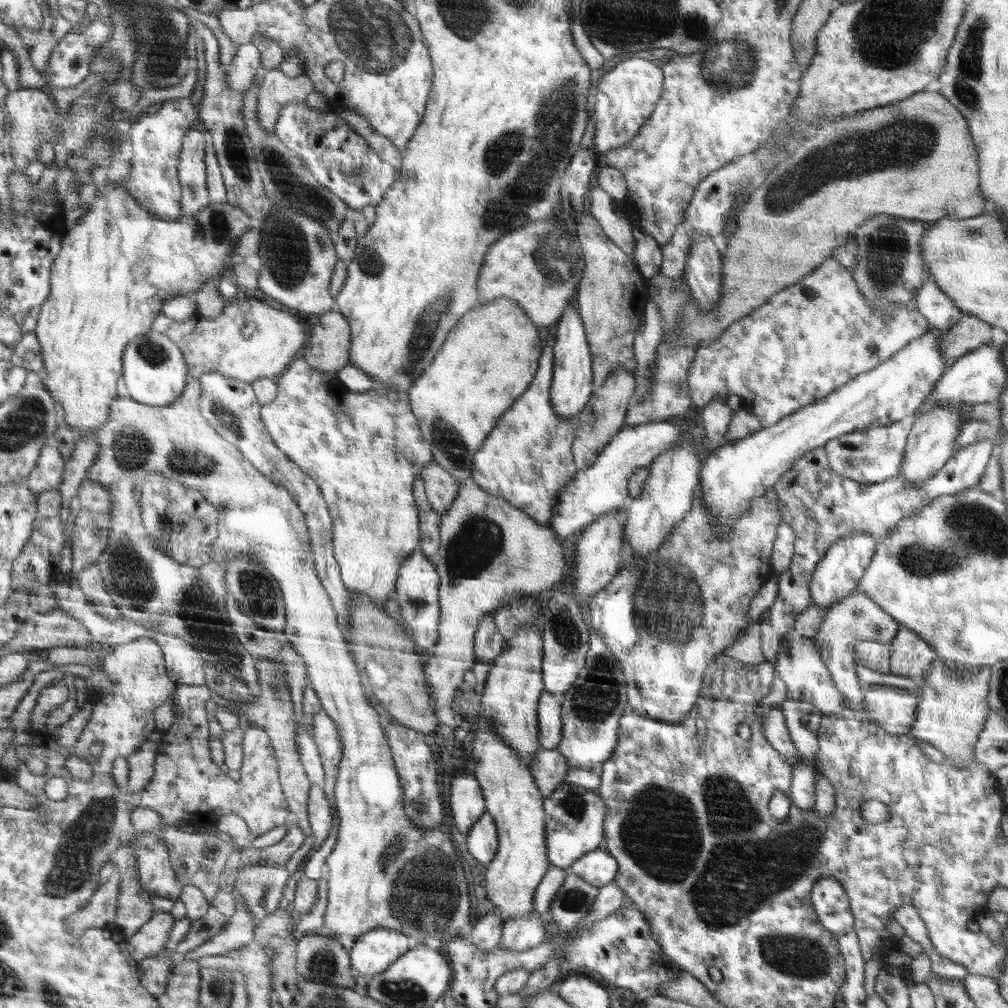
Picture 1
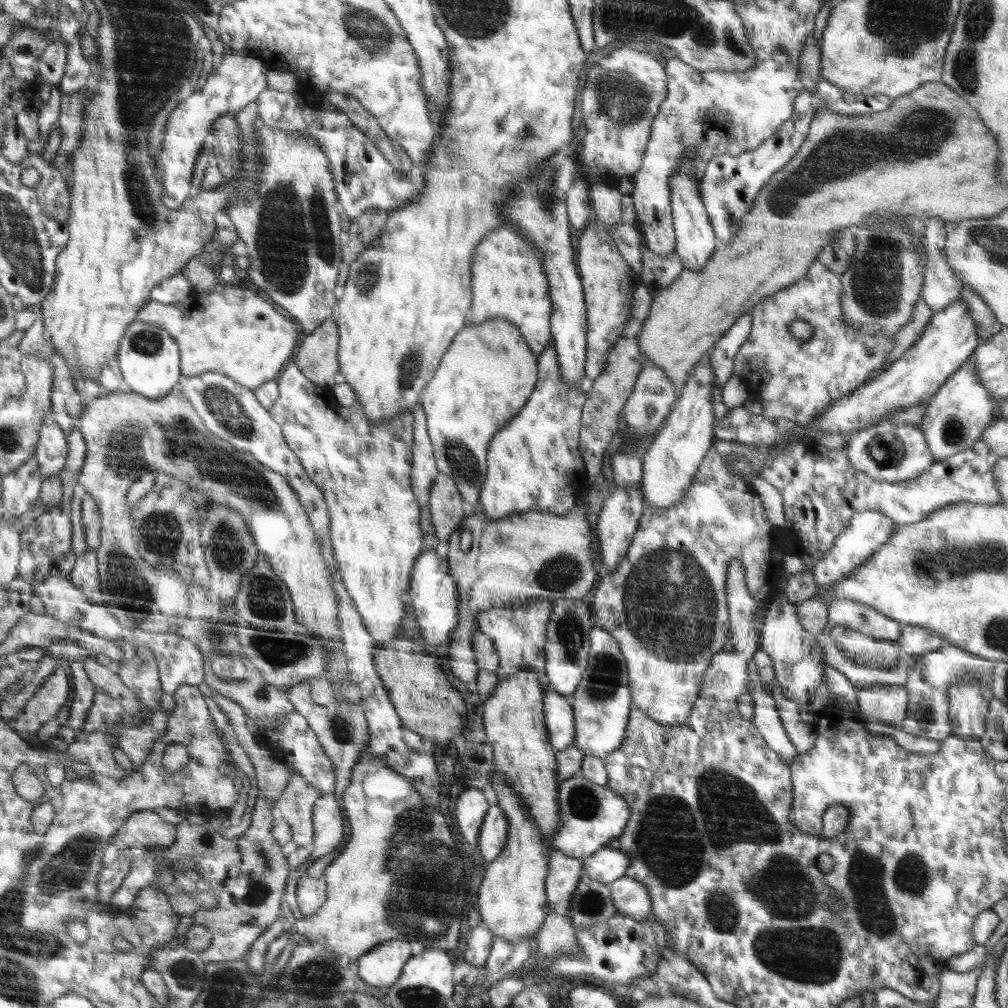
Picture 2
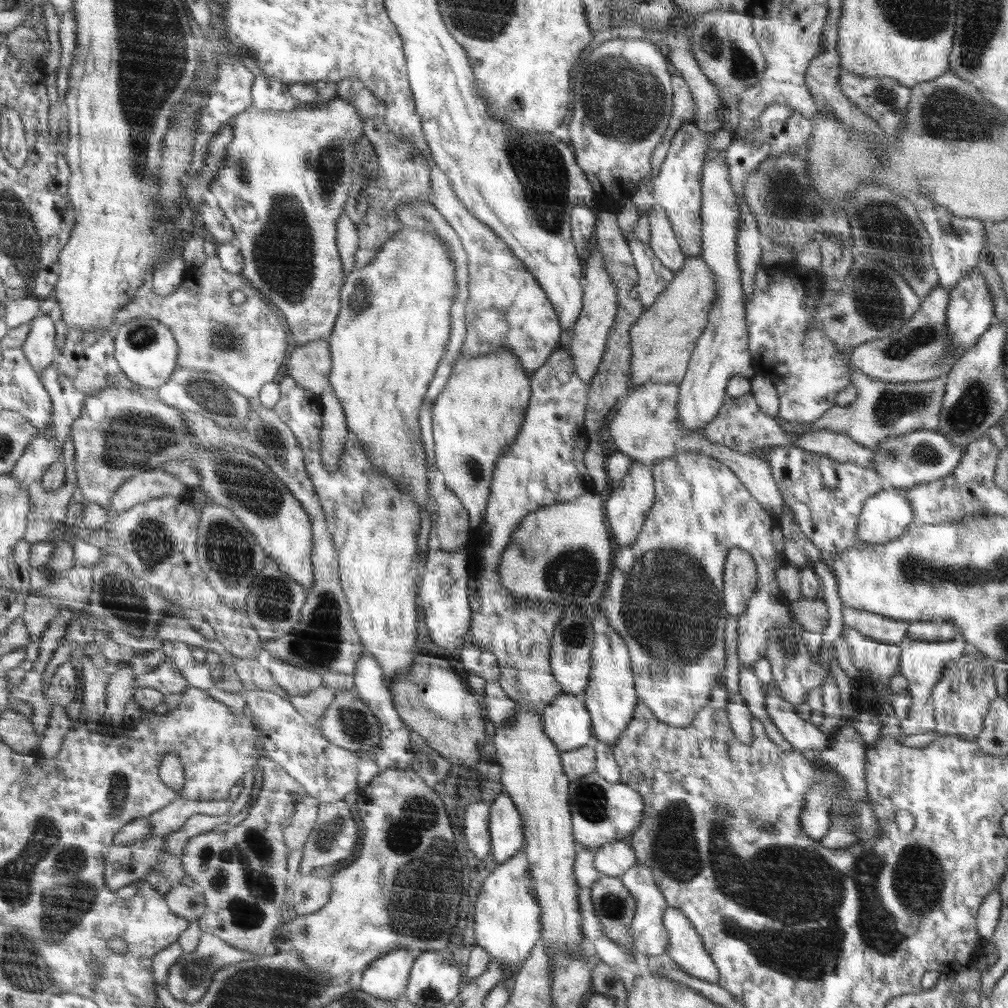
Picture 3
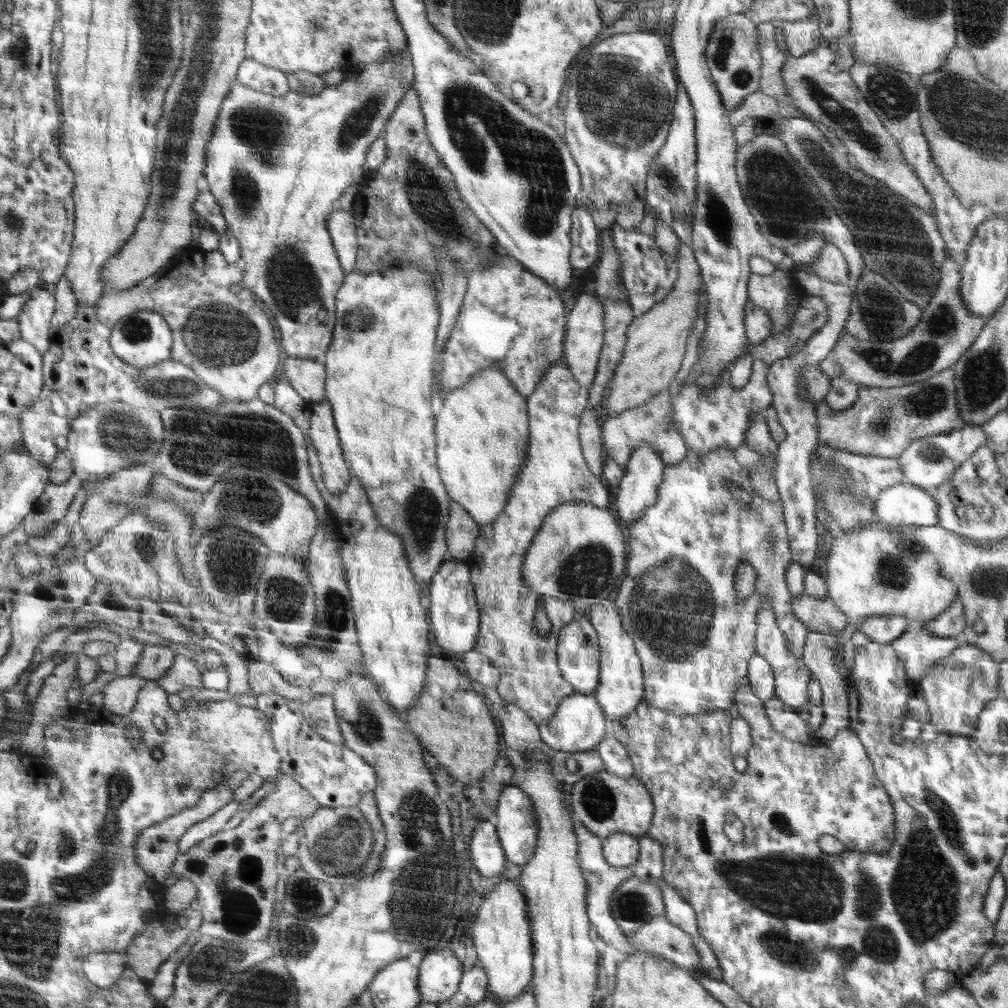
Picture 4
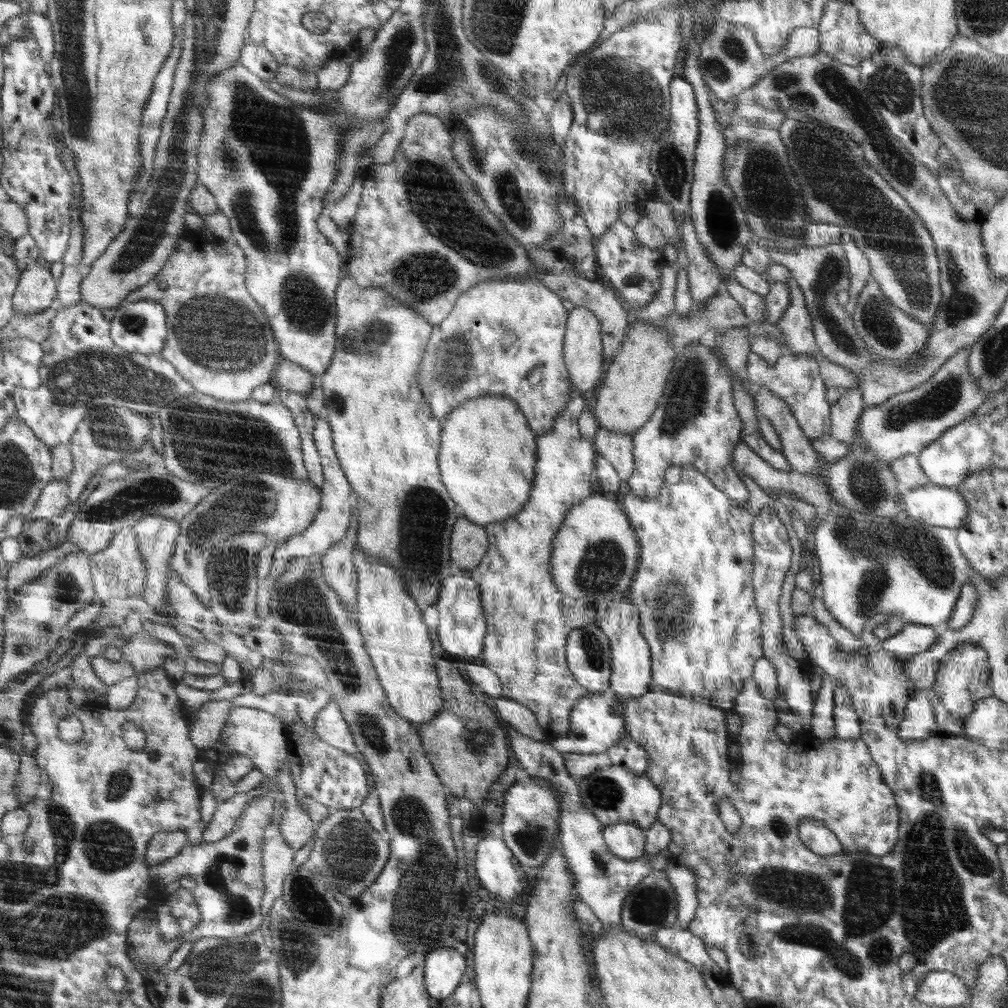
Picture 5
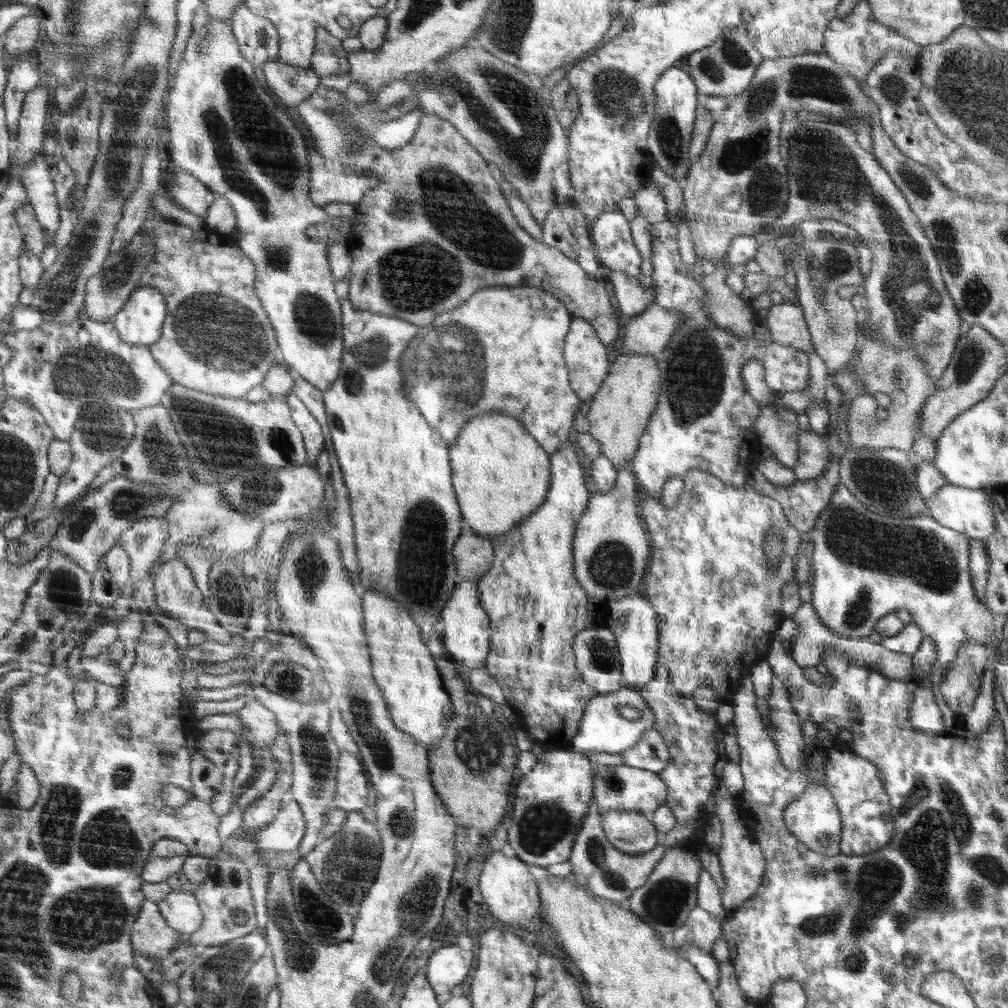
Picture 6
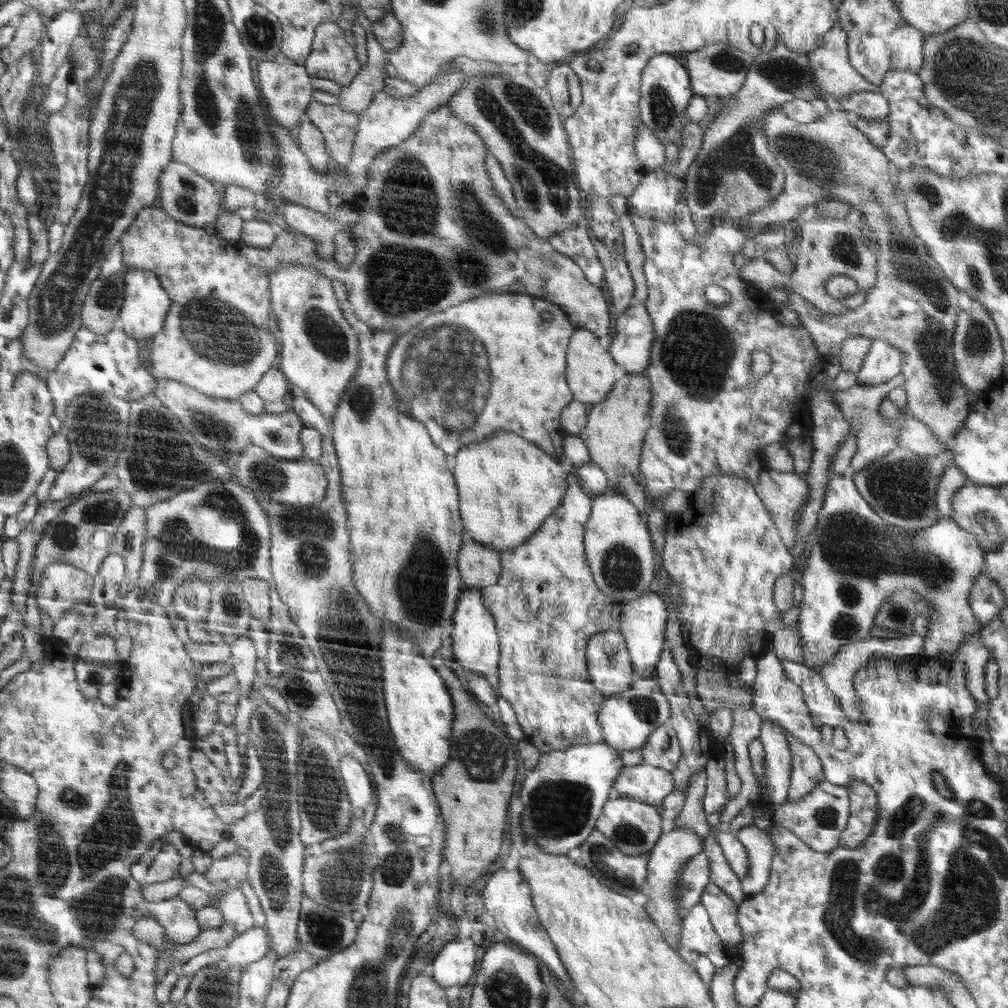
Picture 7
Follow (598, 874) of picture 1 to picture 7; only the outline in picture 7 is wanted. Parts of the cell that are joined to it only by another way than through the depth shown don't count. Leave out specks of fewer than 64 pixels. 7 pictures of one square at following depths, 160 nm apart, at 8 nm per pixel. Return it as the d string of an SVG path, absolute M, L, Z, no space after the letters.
M628 796L611 797L603 806L598 820L598 830L624 854L641 855L655 848L662 837L662 818L658 809L646 802Z

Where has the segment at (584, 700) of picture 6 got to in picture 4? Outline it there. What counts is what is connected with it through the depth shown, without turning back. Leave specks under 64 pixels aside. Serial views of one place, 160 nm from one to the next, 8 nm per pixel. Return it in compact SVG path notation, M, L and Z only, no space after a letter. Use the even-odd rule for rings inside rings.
M562 359L543 374L538 388L527 396L527 457L512 486L512 496L503 508L504 515L500 514L490 524L496 532L483 529L478 536L476 554L470 556L471 581L476 582L476 602L480 602L479 613L484 614L484 626L479 626L480 642L475 644L476 651L490 658L498 669L499 681L495 690L502 700L518 706L539 728L556 714L558 704L566 696L575 693L575 687L562 678L558 668L557 642L562 628L582 614L577 612L573 602L560 601L528 588L523 581L523 562L542 521L557 506L572 501L586 501L600 507L610 505L610 496L602 486L603 480L584 464L580 452L582 439L579 429L584 408L589 403L586 400L589 400L588 390L580 386ZM540 610L548 612L554 624L549 634L540 630Z

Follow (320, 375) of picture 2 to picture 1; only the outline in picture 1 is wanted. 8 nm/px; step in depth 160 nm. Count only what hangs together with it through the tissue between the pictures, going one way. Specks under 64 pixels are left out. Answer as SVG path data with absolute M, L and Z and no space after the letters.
M339 310L328 311L312 321L311 341L301 357L313 369L336 375L350 364L351 327Z

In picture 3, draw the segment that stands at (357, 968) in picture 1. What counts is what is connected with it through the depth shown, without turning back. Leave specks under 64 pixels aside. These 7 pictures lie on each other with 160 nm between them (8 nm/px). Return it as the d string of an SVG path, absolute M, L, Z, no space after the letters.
M396 949L378 957L362 974L359 991L385 1001L402 997L411 980L410 972L414 962L408 949Z

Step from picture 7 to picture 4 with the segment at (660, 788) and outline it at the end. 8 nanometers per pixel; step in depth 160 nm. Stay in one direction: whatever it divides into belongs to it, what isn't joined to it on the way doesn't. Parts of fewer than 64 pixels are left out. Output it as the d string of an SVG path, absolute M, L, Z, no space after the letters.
M602 770L575 782L570 791L574 820L581 822L588 831L602 840L616 833L628 833L639 838L651 829L655 812L654 799L647 787L633 776L620 778Z

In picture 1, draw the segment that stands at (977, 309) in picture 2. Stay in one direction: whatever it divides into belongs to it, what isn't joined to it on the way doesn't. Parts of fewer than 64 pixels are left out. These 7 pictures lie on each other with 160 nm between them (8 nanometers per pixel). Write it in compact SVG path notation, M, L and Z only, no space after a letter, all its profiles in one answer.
M964 314L960 322L956 322L941 338L940 349L944 355L946 368L952 366L958 358L991 344L994 327L977 316Z

